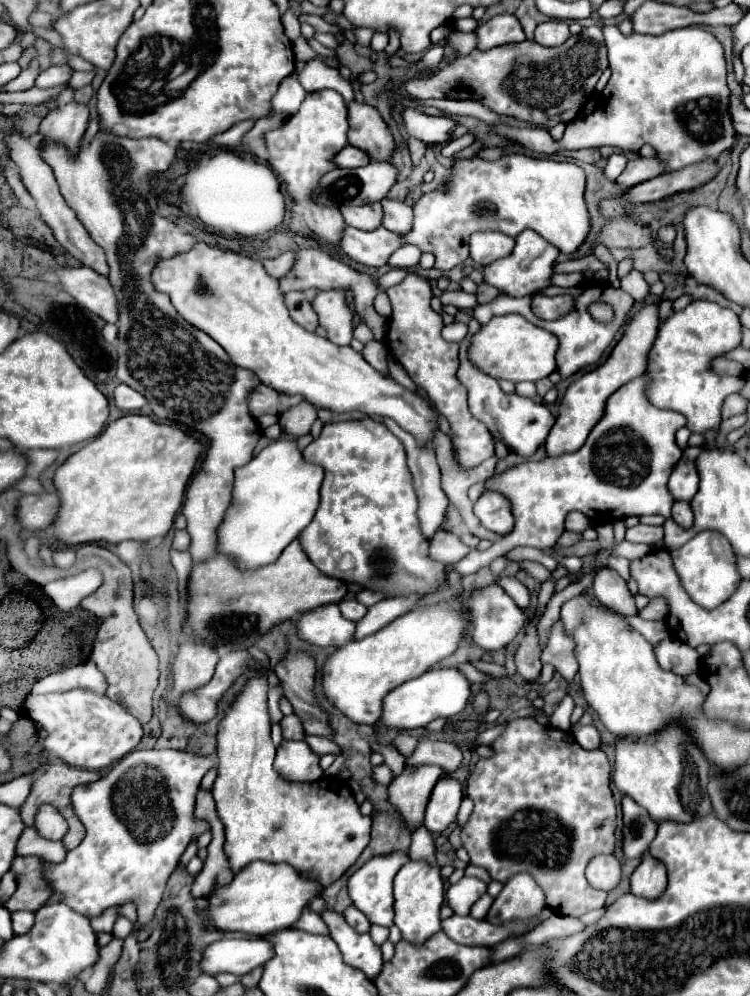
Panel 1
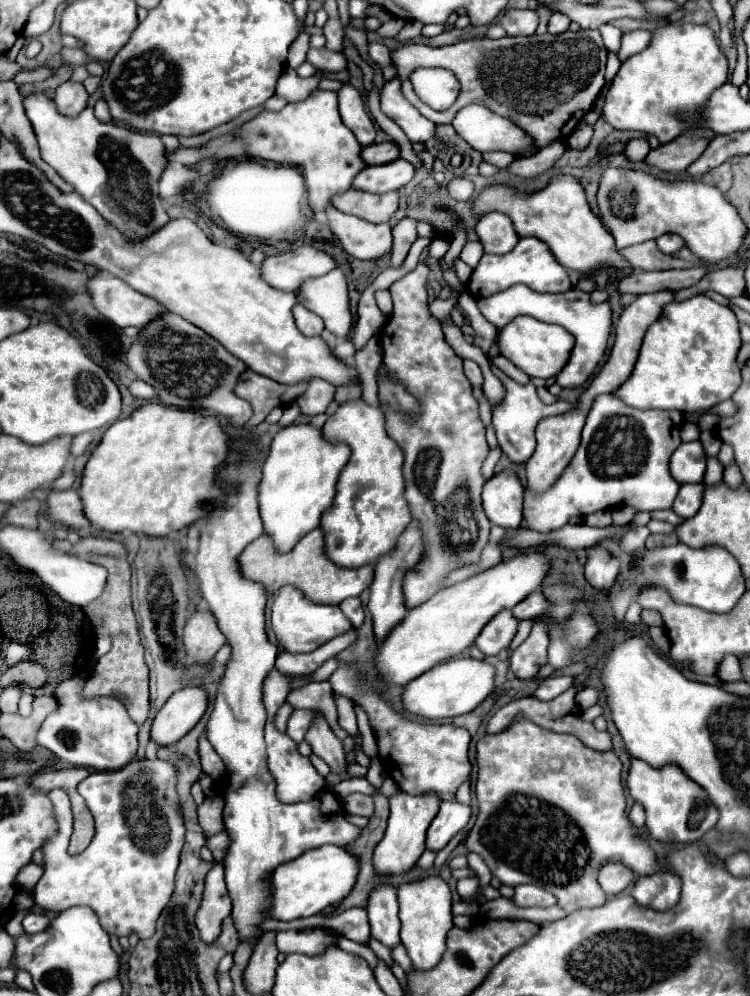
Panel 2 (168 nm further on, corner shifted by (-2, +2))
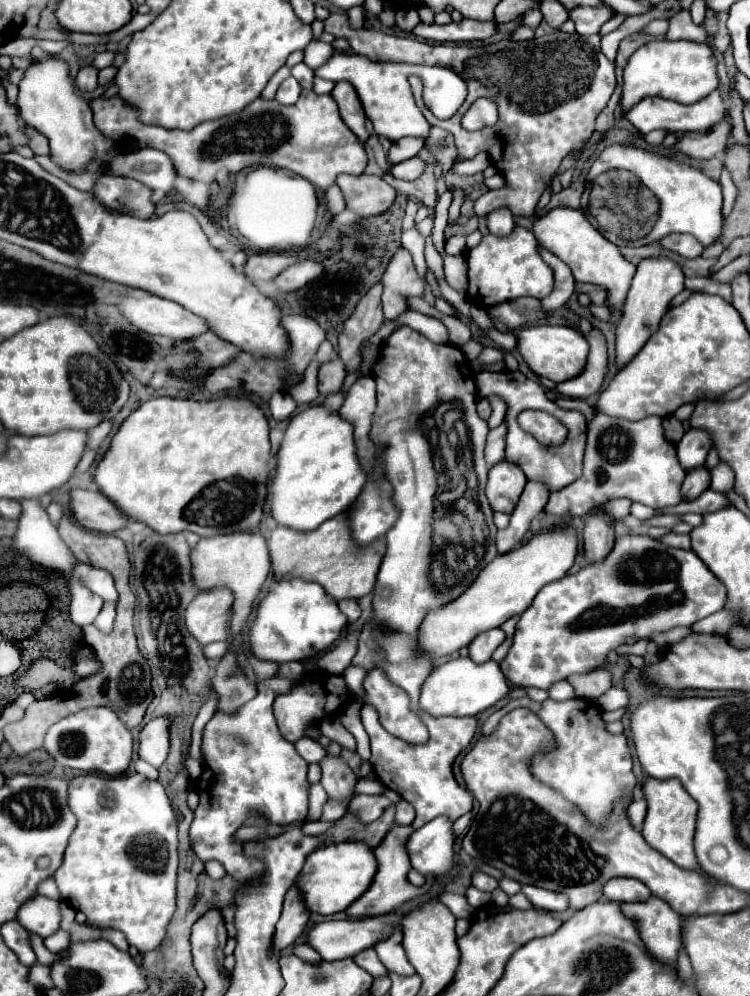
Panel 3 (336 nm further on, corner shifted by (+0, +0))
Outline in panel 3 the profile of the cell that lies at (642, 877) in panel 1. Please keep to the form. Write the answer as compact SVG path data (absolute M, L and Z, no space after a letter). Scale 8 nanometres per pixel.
M650 896L646 902L620 904L620 910L638 928L646 950L658 962L674 968L680 950L682 916L676 914L670 904L654 896Z

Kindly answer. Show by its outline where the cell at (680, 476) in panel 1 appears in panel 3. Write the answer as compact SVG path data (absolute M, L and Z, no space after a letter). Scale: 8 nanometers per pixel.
M688 428L684 438L678 442L678 460L684 466L684 470L704 466L712 446L714 446L712 436L706 430Z

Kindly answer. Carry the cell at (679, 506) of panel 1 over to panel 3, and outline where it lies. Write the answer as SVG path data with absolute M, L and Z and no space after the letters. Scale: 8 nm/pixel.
M700 466L696 470L688 470L686 480L682 484L684 500L698 498L706 488L710 488L710 470L706 466Z

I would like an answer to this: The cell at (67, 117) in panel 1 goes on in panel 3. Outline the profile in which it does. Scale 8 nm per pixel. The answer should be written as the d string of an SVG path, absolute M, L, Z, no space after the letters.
M84 66L76 76L76 86L82 92L92 92L94 88L98 88L98 68Z

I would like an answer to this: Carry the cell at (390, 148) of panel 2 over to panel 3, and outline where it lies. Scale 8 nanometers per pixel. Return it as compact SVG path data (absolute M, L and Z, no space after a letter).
M402 138L402 140L398 140L398 142L392 144L388 156L390 156L390 160L394 164L404 162L408 158L418 156L418 152L424 148L424 142L426 142L426 138Z

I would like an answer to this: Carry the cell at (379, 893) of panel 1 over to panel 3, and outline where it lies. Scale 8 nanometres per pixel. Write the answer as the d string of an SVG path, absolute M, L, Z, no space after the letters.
M398 930L386 942L380 942L380 946L376 948L376 954L390 972L396 972L400 976L412 976L416 972L406 958L406 952L402 948L402 932Z

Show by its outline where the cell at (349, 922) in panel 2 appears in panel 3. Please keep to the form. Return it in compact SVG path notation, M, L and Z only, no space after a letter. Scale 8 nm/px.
M374 948L364 950L362 954L354 956L352 960L354 960L360 968L364 968L364 970L366 970L372 978L382 978L382 976L388 976L388 970L386 970L386 966L382 966L382 962L378 960L378 956L376 956Z

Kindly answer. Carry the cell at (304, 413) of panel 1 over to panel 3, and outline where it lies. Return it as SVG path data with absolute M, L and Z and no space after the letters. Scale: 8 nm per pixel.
M334 356L330 362L326 362L318 372L318 390L320 394L332 394L336 392L346 378L346 368L340 356Z

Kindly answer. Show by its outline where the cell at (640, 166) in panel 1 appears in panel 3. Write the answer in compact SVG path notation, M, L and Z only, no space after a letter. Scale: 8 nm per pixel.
M726 112L726 118L718 124L714 124L712 128L708 128L704 132L684 134L678 140L676 148L694 156L694 158L706 160L706 158L714 158L716 154L724 152L728 148L730 138L732 138L732 118Z

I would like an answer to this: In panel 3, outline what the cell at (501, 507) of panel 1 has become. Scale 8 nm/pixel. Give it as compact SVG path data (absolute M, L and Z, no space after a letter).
M500 460L490 468L486 496L490 500L492 510L510 514L526 486L526 474L510 460Z

